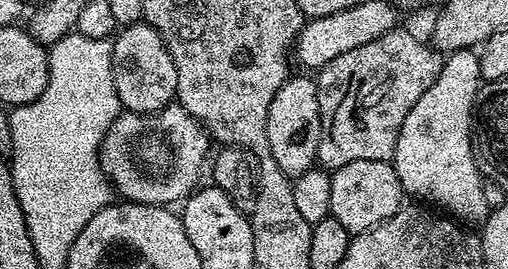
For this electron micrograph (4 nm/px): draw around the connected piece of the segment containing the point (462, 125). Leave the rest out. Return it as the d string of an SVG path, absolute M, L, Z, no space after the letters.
M476 51L448 53L445 56L444 66L439 70L439 78L431 82L431 90L427 90L427 94L423 94L423 98L419 98L419 102L411 106L411 114L403 118L399 142L393 151L391 161L401 183L402 193L409 195L410 192L411 195L418 196L421 199L418 201L436 206L442 213L448 214L465 226L484 225L491 211L483 198L481 171L477 169L477 163L473 160L473 103L482 83Z

